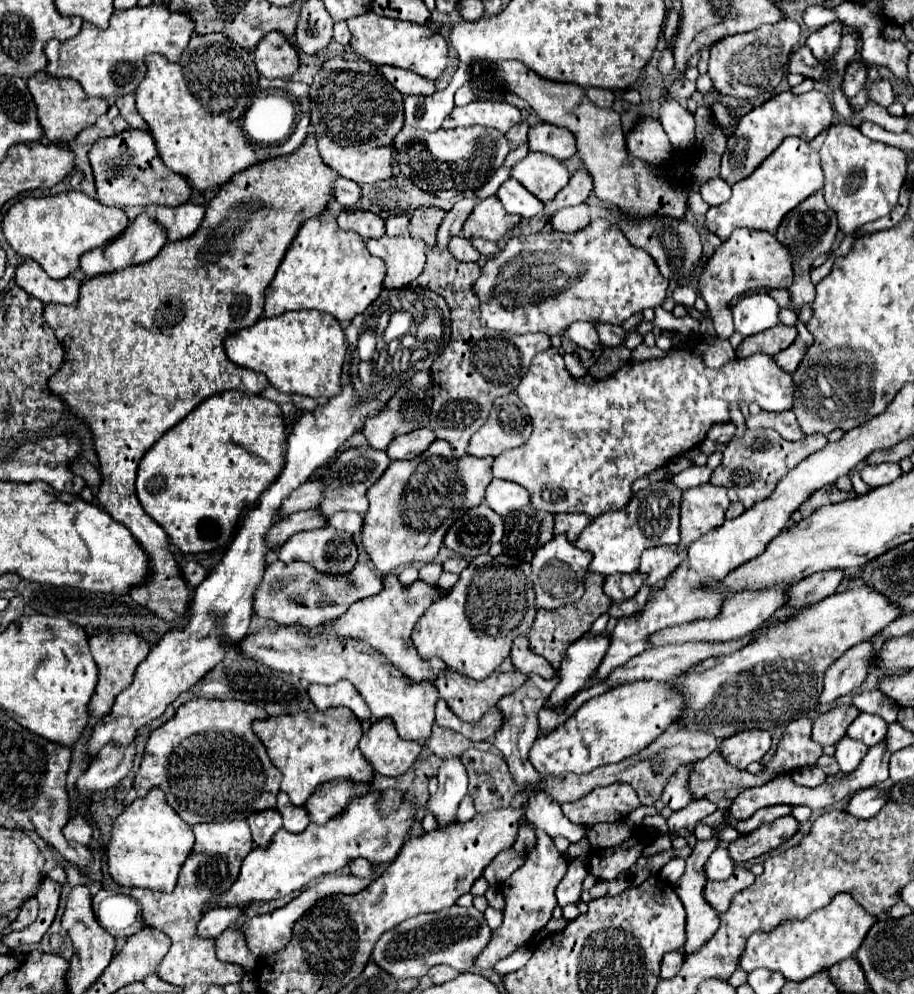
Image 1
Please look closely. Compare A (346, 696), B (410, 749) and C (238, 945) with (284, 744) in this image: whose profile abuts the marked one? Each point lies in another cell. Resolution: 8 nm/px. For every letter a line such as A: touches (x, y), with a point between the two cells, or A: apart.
A: touches (345, 707)
B: touches (364, 755)
C: apart

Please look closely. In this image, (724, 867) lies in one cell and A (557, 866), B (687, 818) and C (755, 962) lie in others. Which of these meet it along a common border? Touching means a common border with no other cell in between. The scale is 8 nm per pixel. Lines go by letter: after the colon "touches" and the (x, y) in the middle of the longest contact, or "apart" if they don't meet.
A: apart
B: apart
C: apart

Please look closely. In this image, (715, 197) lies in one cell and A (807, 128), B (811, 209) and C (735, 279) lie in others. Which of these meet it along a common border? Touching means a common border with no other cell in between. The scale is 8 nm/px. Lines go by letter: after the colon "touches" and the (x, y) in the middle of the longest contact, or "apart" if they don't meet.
A: touches (724, 180)
B: apart
C: apart

